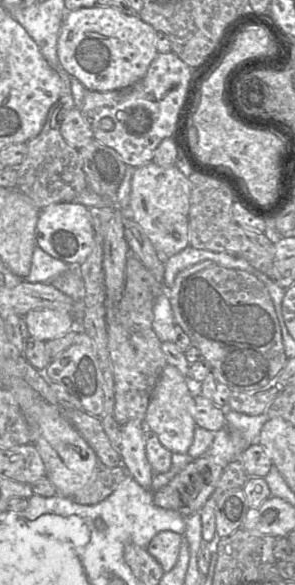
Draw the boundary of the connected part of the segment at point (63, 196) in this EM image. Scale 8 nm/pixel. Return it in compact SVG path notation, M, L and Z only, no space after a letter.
M64 69L56 72L62 80L62 95L51 107L40 133L27 142L27 155L17 167L17 189L29 197L38 210L55 203L74 202L74 199L88 188L78 150L71 146L60 133L61 121L75 107L71 94L70 75L66 74Z

